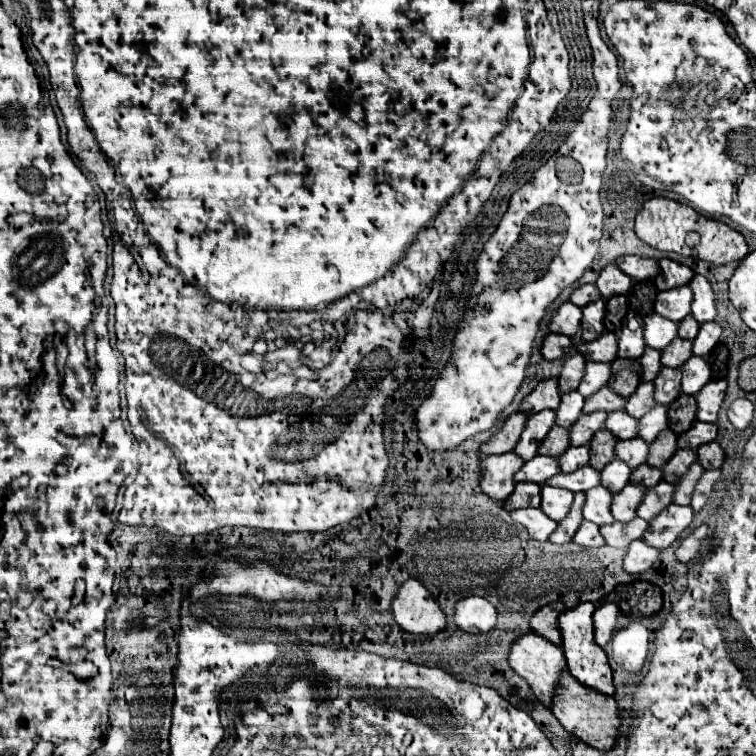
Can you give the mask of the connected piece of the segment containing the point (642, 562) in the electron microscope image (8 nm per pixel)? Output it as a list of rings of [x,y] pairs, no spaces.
[[[637,539],[635,543],[631,543],[627,555],[625,555],[625,561],[623,561],[623,567],[627,573],[643,573],[647,569],[653,567],[653,563],[657,563],[661,551],[657,547],[651,547],[649,543],[645,543],[643,539]]]

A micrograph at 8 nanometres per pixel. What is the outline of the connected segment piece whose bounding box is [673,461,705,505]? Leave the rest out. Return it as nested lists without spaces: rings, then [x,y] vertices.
[[[693,463],[691,465],[691,471],[687,471],[687,475],[681,479],[681,483],[677,483],[677,487],[675,487],[675,499],[673,499],[673,503],[677,503],[677,505],[689,505],[691,503],[691,495],[693,495],[693,491],[695,491],[695,485],[697,485],[697,481],[699,481],[699,477],[703,475],[703,467],[701,467],[701,463]]]

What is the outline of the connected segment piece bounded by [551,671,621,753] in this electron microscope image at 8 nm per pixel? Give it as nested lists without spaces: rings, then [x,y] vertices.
[[[569,671],[563,673],[555,703],[551,705],[553,715],[559,719],[559,723],[569,731],[575,733],[577,731],[577,739],[581,739],[585,745],[597,749],[599,753],[603,751],[611,751],[617,745],[617,737],[619,737],[619,727],[621,727],[621,717],[619,717],[619,709],[617,709],[617,701],[609,695],[603,695],[591,687],[581,685]]]

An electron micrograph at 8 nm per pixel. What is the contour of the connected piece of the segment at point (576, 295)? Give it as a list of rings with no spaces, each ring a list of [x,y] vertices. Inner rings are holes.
[[[591,283],[577,287],[571,295],[571,303],[575,303],[577,307],[585,307],[585,305],[589,305],[593,301],[599,301],[599,299],[601,299],[601,293],[599,293],[597,285],[591,285]]]

